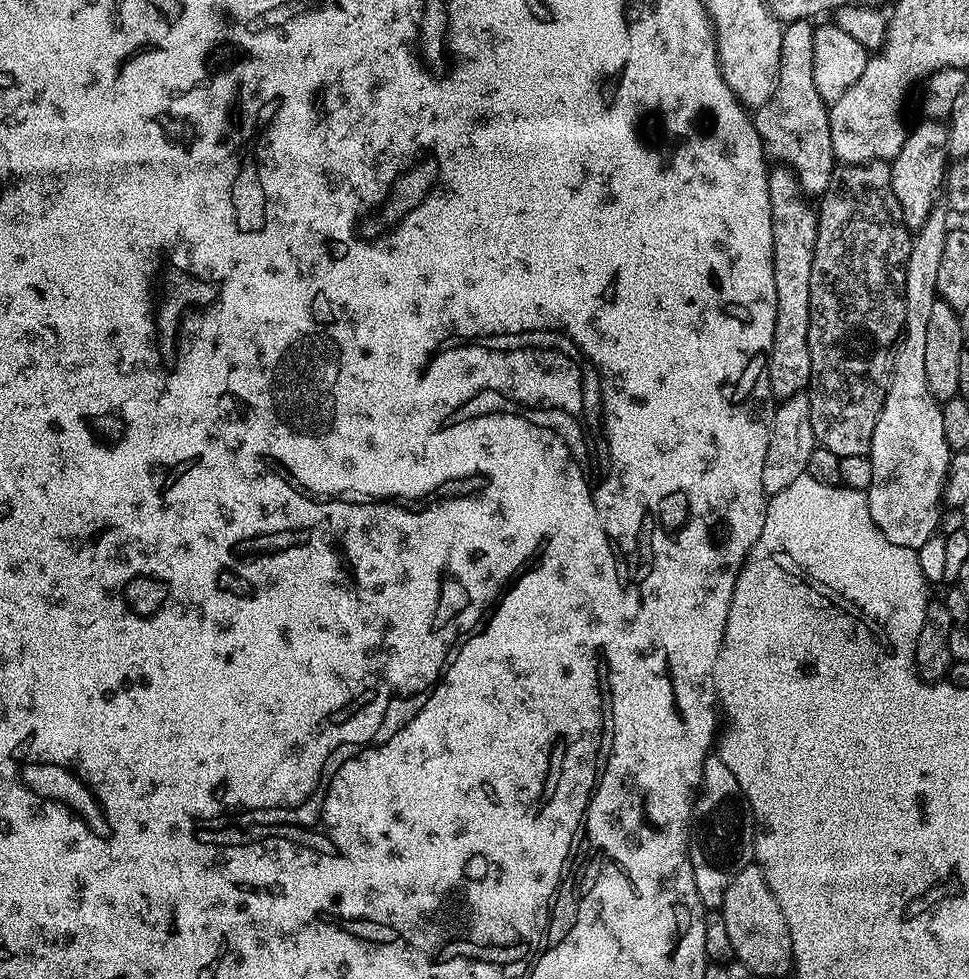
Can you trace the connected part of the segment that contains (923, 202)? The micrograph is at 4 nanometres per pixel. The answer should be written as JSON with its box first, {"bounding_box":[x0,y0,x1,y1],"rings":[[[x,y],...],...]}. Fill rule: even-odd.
{"bounding_box":[890,119,950,230],"rings":[[[925,119],[923,123],[909,131],[902,150],[898,150],[896,157],[890,161],[890,182],[894,186],[894,198],[898,198],[904,224],[910,230],[920,229],[930,218],[932,209],[937,207],[942,196],[944,174],[950,163],[947,123],[930,119]]]}

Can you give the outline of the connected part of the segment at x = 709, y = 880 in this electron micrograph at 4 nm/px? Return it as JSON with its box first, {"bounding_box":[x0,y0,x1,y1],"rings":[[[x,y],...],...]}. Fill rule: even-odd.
{"bounding_box":[688,754,758,909],"rings":[[[709,754],[704,759],[702,778],[696,794],[696,803],[692,805],[692,823],[688,826],[688,857],[694,870],[694,886],[698,886],[698,898],[705,909],[723,909],[726,890],[730,882],[743,868],[753,863],[754,853],[758,847],[758,821],[752,816],[752,807],[730,766],[722,762],[718,754]]]}

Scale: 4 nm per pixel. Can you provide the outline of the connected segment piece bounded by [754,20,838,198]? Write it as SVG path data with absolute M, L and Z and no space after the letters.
M789 20L783 29L776 85L771 98L755 109L756 129L764 143L765 153L771 159L773 156L777 165L791 168L801 189L809 197L819 198L826 186L830 186L830 174L838 161L830 142L829 105L818 94L818 86L814 86L816 28L812 20Z

